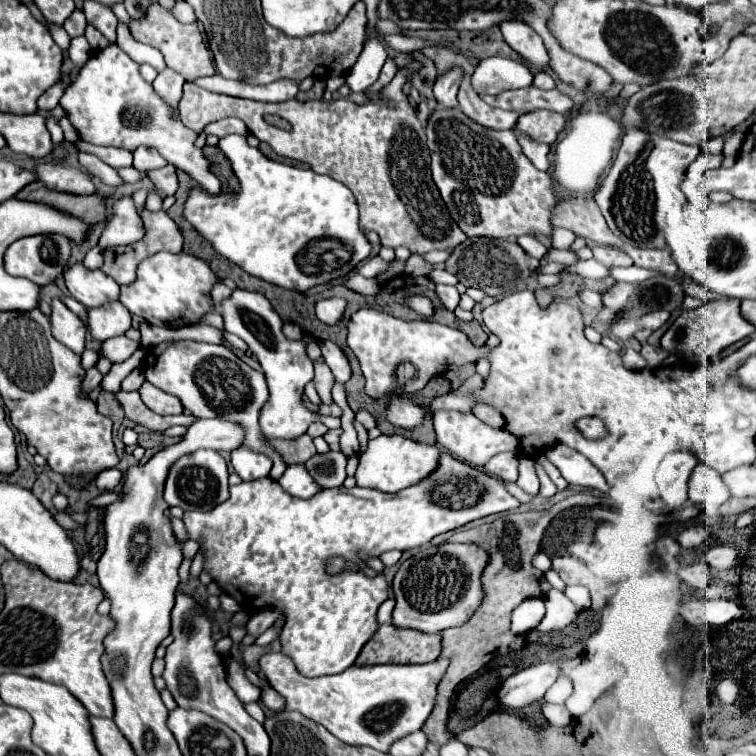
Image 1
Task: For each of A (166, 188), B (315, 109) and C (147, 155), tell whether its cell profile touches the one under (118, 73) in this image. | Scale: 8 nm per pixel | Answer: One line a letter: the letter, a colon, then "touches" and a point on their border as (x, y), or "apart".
A: touches (173, 165)
B: touches (184, 124)
C: touches (156, 150)

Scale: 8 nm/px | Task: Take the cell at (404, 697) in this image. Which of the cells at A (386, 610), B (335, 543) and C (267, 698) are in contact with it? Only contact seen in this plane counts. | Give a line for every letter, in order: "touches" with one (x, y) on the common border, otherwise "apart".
A: apart
B: touches (309, 676)
C: touches (278, 694)

